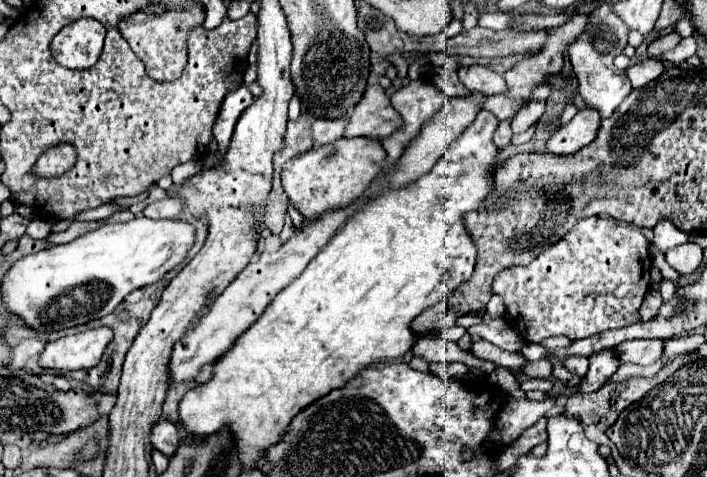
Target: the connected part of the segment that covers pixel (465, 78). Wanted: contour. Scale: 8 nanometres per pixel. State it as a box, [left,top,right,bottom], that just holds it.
[458,64,508,96]

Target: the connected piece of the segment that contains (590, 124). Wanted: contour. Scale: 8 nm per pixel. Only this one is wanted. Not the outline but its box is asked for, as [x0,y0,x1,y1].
[546,108,602,154]

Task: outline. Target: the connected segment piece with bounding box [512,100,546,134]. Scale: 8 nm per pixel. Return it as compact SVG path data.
M532 100L526 108L522 108L512 122L514 134L520 134L520 132L528 130L534 122L538 122L542 118L544 110L546 110L546 100Z

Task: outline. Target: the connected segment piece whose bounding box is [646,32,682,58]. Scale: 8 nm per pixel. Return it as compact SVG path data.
M670 32L670 34L664 34L664 36L660 36L658 40L654 40L650 46L648 46L648 56L650 58L658 58L662 52L666 52L666 50L670 50L670 48L674 48L678 42L680 42L682 38L676 34L676 32Z

